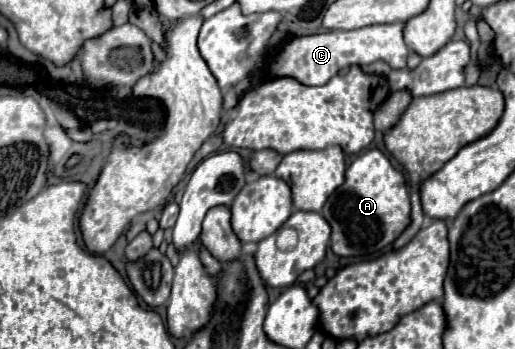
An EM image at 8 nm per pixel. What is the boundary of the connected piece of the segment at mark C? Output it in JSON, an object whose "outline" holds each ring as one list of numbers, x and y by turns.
{"outline":[[372,24,358,30,332,30,310,36,290,38,270,60,270,78,294,78,304,86,324,86,332,76,350,66,366,66,376,60,388,62,392,68,406,68,408,46,402,38,404,24]]}

